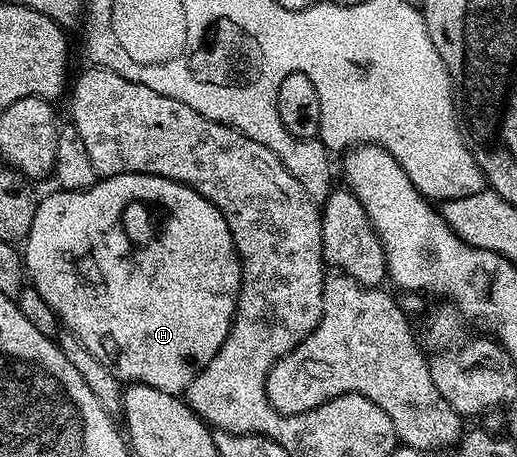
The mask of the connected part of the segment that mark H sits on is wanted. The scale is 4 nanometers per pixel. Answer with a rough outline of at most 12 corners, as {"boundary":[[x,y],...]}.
{"boundary":[[59,188],[29,284],[120,382],[185,394],[234,321],[224,215]]}

